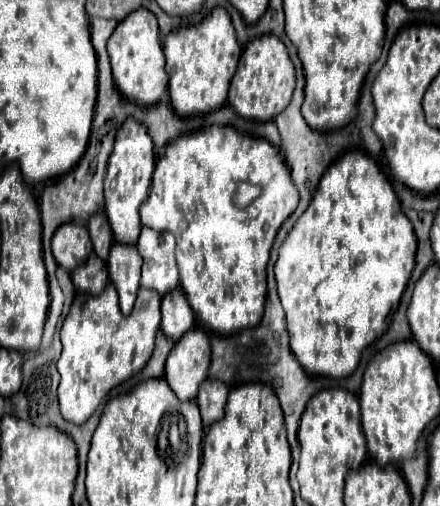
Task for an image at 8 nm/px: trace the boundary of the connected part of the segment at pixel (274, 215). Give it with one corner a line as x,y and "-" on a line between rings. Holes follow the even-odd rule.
211,126
211,128
199,130
199,132
193,132
193,134
179,136
177,140
173,140
171,144
165,146
163,154
159,156
159,160
155,164
153,190
151,190
149,198
143,202
143,206
141,206
141,222
143,222
143,226
149,226
153,230
167,230
167,232
175,234
175,240
177,240
175,252
177,252
181,286
183,286
183,292
185,292
185,296
187,296
193,312
195,312
197,322
203,324
207,330
219,332
219,334
231,334
231,332
237,332
237,330
243,330
243,328
253,328
253,326
257,326
261,322
263,308
265,308
265,296
267,296
267,274
265,274
265,268
267,268
267,262
269,262
269,252
271,252
271,246
273,246
277,230
287,220
287,216
291,216
293,210
297,208
297,200
299,200
297,186
293,184
293,178
289,176
289,168
285,166
285,162
279,156
277,148
269,140
265,140
265,138
255,138
255,136
249,136
249,134
241,134
235,128
231,128
231,126
-
245,180
257,184
261,188
261,194
259,194
257,200
253,200
247,206
247,210
239,210
233,204
233,194
237,192
237,186
241,182
245,182

